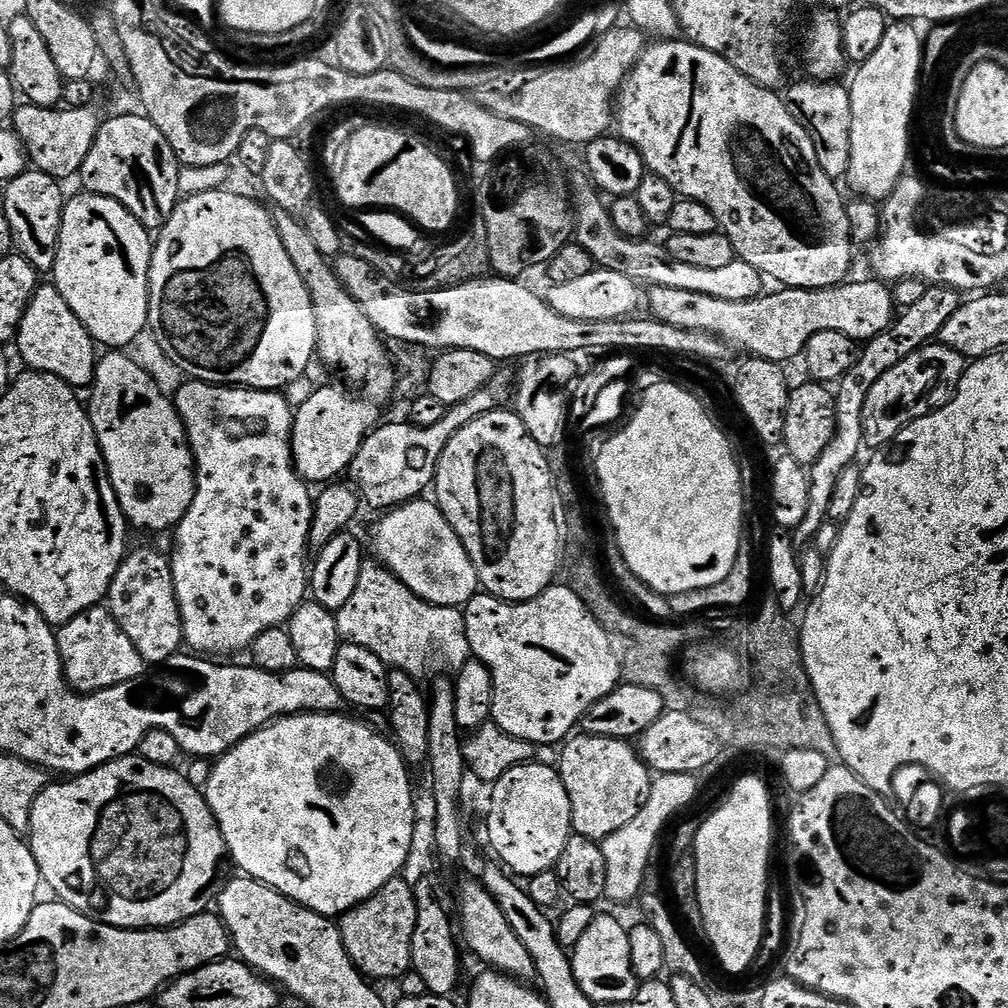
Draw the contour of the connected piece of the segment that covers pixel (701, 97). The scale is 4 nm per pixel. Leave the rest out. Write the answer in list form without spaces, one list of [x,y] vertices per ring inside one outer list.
[[[684,38],[649,43],[618,93],[618,103],[614,108],[614,128],[620,139],[633,144],[638,154],[642,154],[648,172],[666,178],[666,182],[674,186],[677,197],[702,202],[702,206],[706,206],[706,210],[714,214],[719,231],[730,238],[738,259],[754,266],[754,270],[758,270],[761,276],[769,281],[777,280],[777,285],[786,288],[833,288],[835,284],[845,283],[849,279],[854,241],[846,200],[840,197],[840,192],[836,189],[839,188],[837,181],[830,179],[826,170],[818,166],[810,134],[797,122],[794,114],[786,110],[783,99],[773,89],[758,86],[753,80],[746,78],[746,74],[734,70],[734,66],[730,66],[726,58]]]

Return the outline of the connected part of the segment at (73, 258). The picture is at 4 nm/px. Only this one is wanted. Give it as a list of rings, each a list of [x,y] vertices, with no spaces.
[[[79,195],[65,203],[58,258],[50,276],[93,341],[108,350],[124,350],[148,328],[154,240],[126,206],[105,196]]]

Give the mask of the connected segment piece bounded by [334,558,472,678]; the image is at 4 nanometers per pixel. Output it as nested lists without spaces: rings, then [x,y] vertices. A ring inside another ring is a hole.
[[[375,558],[365,559],[358,587],[334,615],[341,641],[362,646],[370,654],[378,654],[389,669],[397,668],[417,678],[427,674],[432,655],[441,656],[452,670],[458,670],[472,656],[463,611],[427,604]]]

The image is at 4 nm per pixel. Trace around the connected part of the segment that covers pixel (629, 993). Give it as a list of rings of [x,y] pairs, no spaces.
[[[598,914],[586,934],[582,934],[576,948],[571,949],[574,978],[578,978],[578,986],[582,986],[582,994],[600,1005],[602,1002],[622,1002],[631,1005],[636,996],[638,981],[634,974],[634,966],[630,966],[630,938],[628,928],[620,925],[612,916]]]

